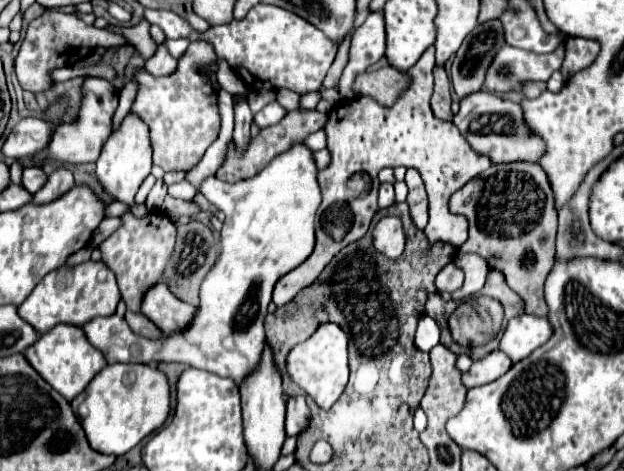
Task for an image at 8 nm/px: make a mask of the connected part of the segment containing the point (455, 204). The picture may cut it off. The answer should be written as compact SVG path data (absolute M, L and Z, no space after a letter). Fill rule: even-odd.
M536 163L490 165L482 175L450 197L450 211L464 215L470 225L468 241L460 251L486 257L488 267L500 271L508 287L524 299L524 311L546 317L548 307L544 301L544 281L554 265L558 215L546 171Z

